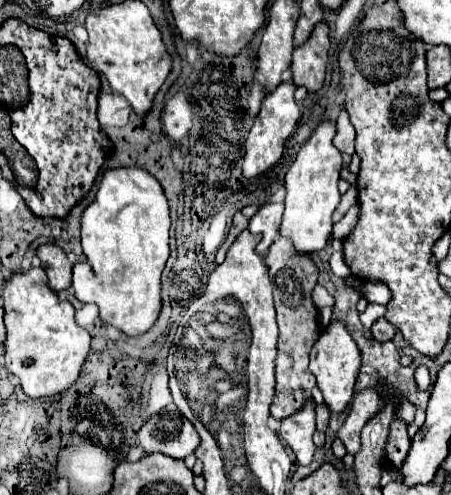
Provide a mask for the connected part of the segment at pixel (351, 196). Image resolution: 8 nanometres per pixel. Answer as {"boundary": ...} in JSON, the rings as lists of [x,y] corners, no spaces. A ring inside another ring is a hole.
{"boundary":[[[351,186],[351,188],[341,196],[341,202],[339,202],[337,210],[333,212],[333,222],[339,222],[339,220],[345,216],[347,208],[349,208],[353,202],[357,202],[357,188],[355,188],[355,186]]]}

